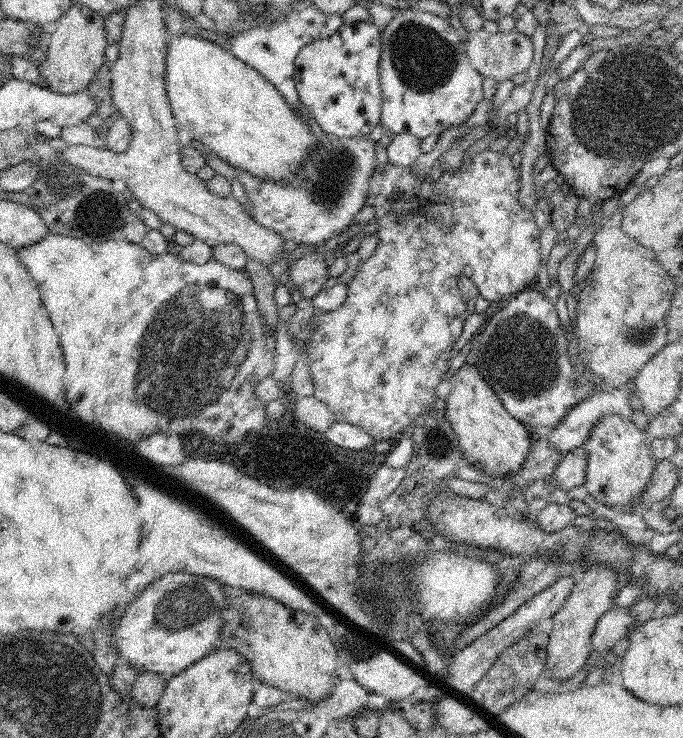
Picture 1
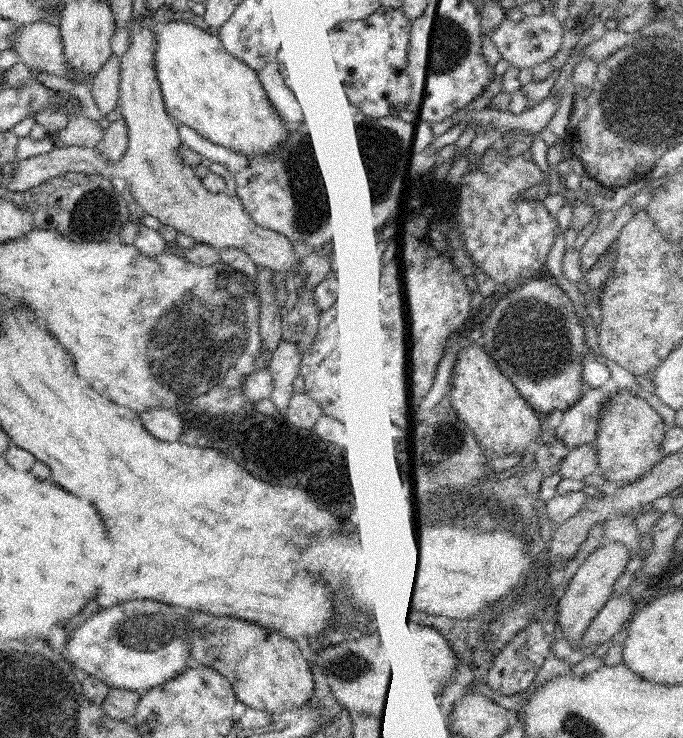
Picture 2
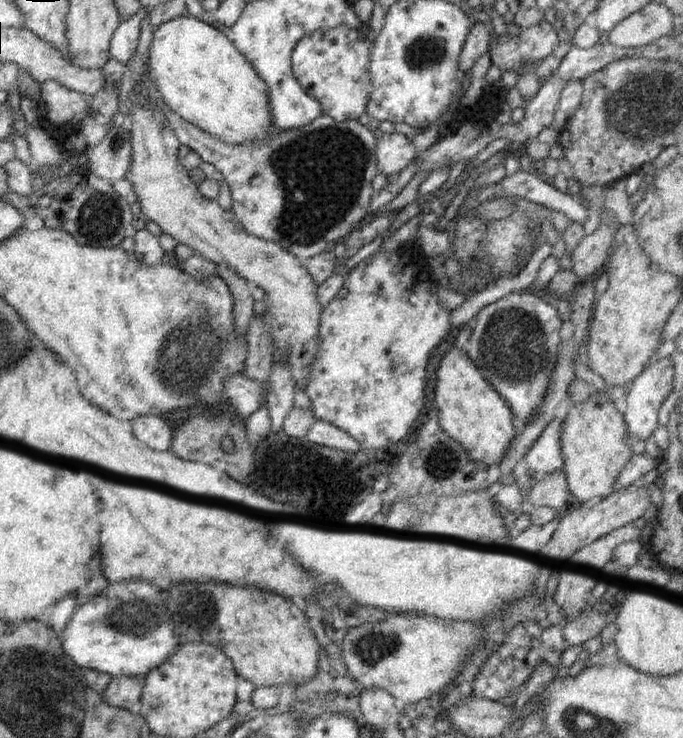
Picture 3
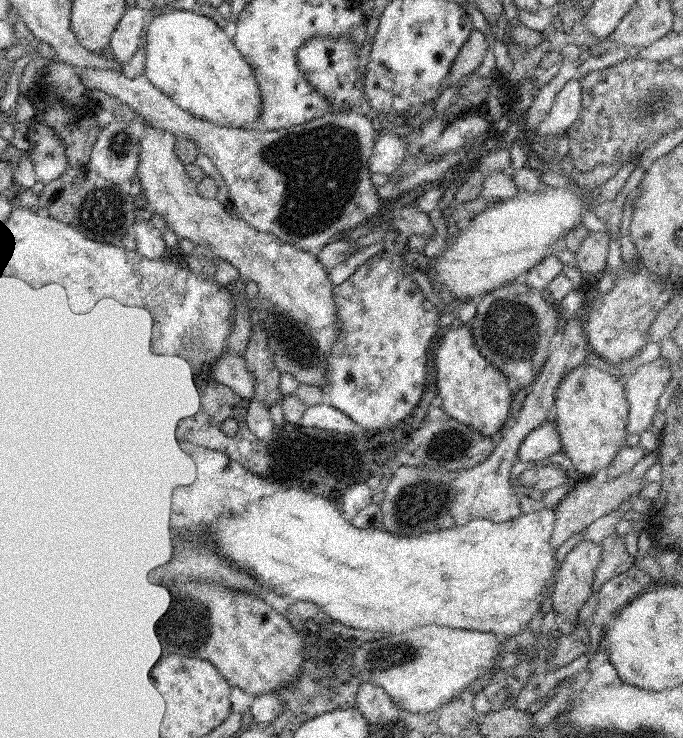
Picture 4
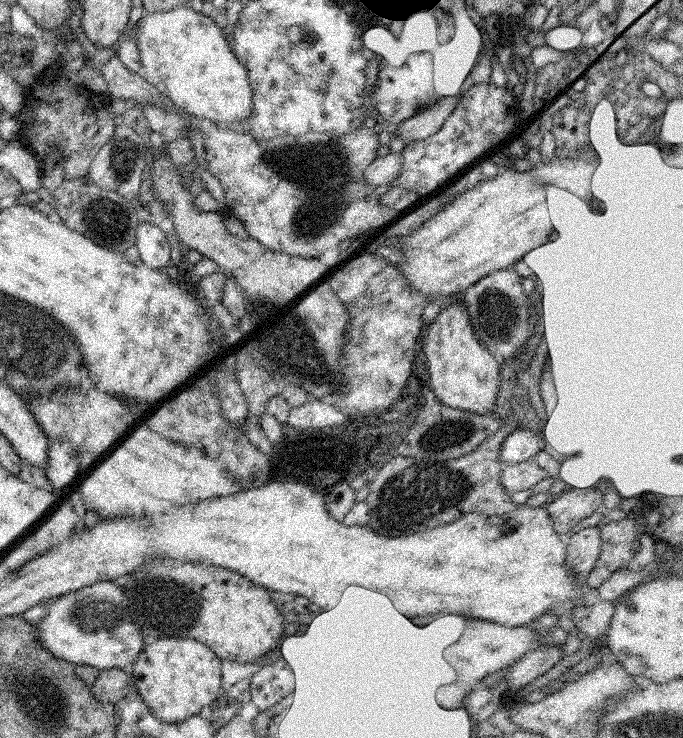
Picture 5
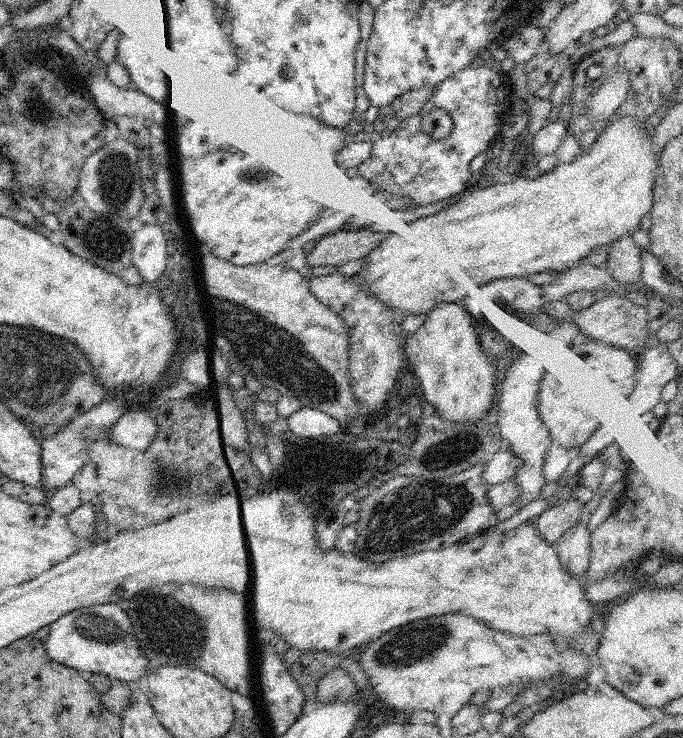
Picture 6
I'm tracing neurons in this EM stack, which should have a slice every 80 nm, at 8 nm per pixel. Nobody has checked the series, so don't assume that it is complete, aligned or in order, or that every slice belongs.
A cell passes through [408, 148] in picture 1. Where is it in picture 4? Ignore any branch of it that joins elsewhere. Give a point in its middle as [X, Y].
[389, 152]

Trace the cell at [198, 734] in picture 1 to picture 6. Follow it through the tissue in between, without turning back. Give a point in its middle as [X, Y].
[190, 705]

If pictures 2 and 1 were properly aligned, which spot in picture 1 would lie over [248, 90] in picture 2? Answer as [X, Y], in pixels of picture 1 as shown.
[261, 100]

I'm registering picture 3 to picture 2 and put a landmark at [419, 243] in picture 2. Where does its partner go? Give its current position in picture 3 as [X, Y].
[408, 257]

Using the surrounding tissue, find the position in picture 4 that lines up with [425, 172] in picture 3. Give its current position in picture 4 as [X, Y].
[427, 166]

